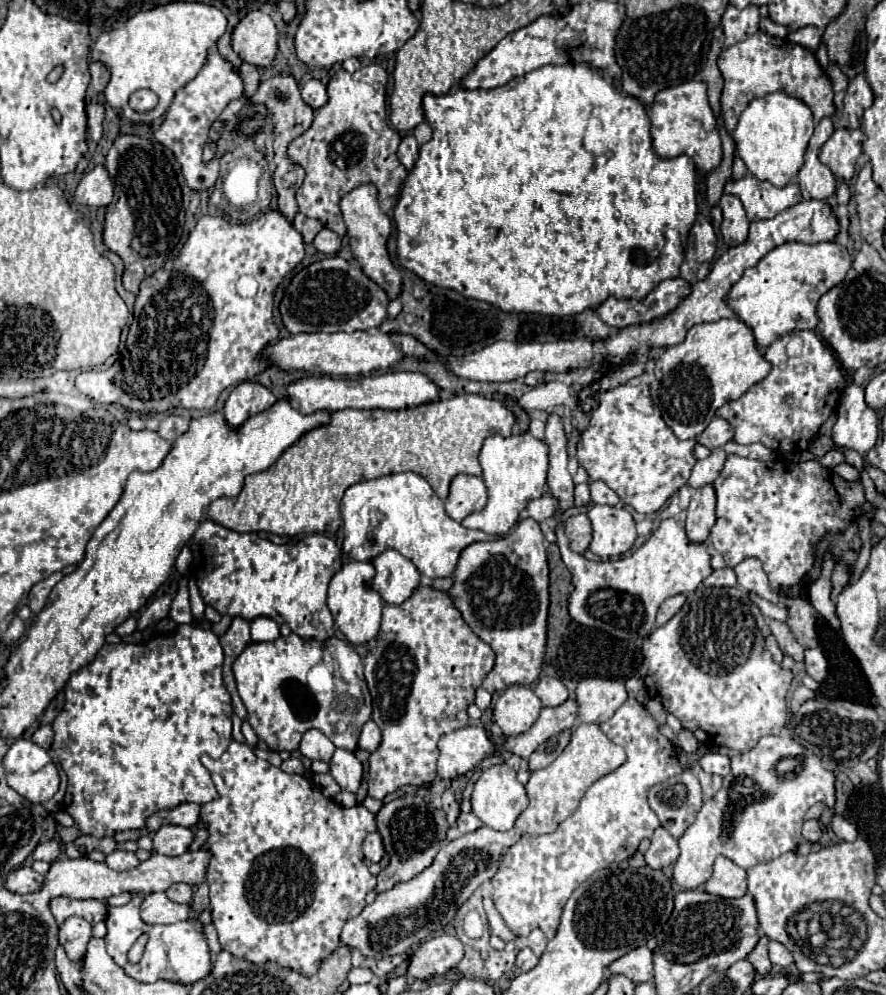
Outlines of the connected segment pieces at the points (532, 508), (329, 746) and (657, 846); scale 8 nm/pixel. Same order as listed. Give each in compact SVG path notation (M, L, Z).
M541 495L539 499L533 499L533 501L521 511L517 523L521 523L523 519L529 519L529 517L535 519L537 523L541 523L541 521L545 521L547 517L551 517L551 515L555 513L555 509L557 509L557 501L555 501L551 495Z
M309 729L299 745L299 751L307 759L321 759L321 761L331 761L331 755L335 753L335 745L319 731L319 729Z
M657 827L651 837L651 845L645 853L645 863L653 869L663 869L673 865L677 857L679 857L677 839L673 839L663 827Z

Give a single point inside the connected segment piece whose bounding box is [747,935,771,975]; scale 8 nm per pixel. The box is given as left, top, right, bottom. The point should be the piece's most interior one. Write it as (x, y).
(758, 956)

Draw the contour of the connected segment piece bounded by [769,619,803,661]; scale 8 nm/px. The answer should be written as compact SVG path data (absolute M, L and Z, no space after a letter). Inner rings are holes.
M771 619L771 621L769 621L769 627L771 627L771 633L775 635L775 639L777 639L781 651L783 651L785 655L791 655L795 661L803 661L803 649L801 649L801 645L797 643L797 639L793 637L789 625L783 623L783 621Z

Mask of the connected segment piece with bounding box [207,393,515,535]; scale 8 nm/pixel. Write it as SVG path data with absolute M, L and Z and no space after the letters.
M451 395L447 399L435 399L417 407L407 407L399 411L385 409L343 409L333 411L331 421L319 425L299 437L283 455L265 471L245 477L245 487L237 497L219 497L211 503L207 517L219 525L249 533L249 531L267 531L275 535L299 535L299 533L337 533L343 519L339 513L339 503L347 487L359 483L361 479L375 479L389 473L413 471L425 477L433 491L447 499L449 483L455 475L481 475L481 465L477 455L485 437L489 435L511 435L515 423L513 413L497 399L485 399L483 395Z

